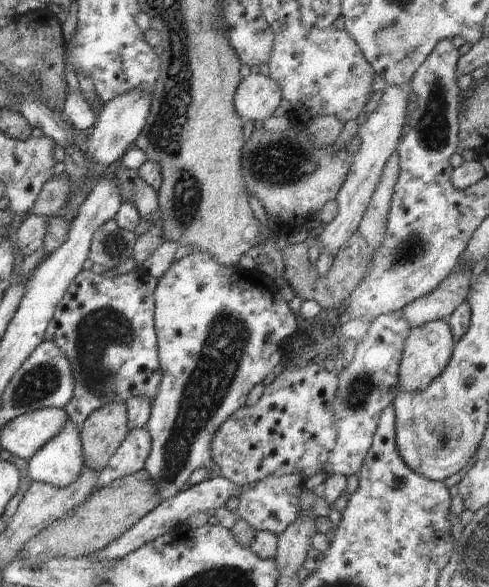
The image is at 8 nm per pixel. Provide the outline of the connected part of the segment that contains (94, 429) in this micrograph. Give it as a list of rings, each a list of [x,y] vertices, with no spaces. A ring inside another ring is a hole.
[[[126,404],[104,405],[91,413],[78,430],[85,466],[95,472],[102,471],[129,432]]]

